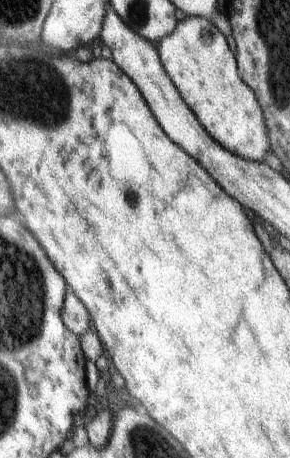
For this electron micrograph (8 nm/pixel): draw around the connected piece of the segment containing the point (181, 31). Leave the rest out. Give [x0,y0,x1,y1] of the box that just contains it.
[157,16,271,163]

